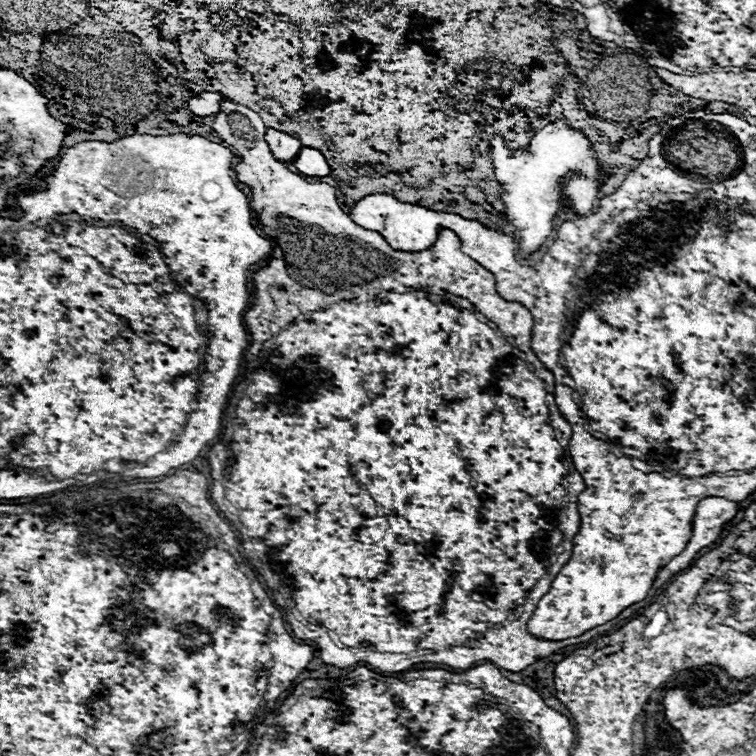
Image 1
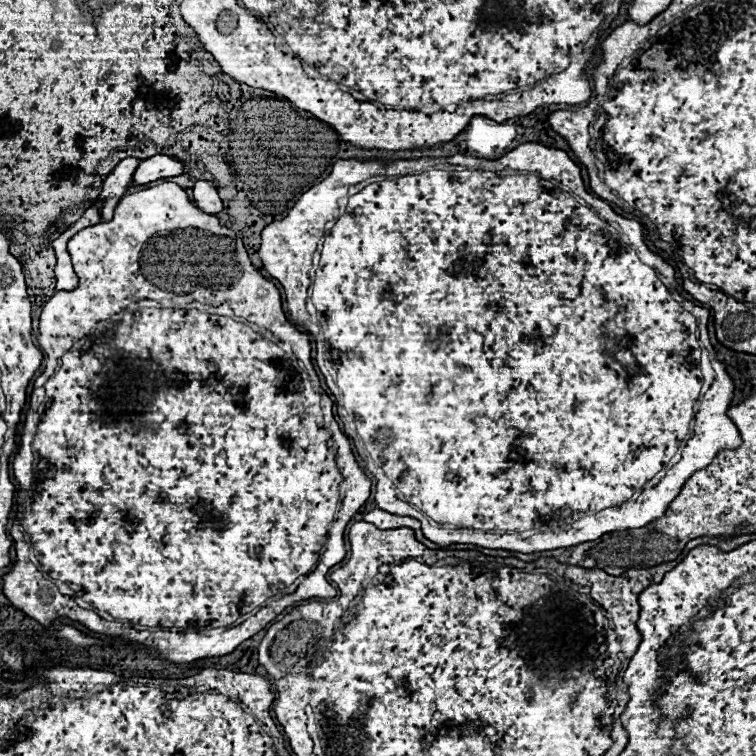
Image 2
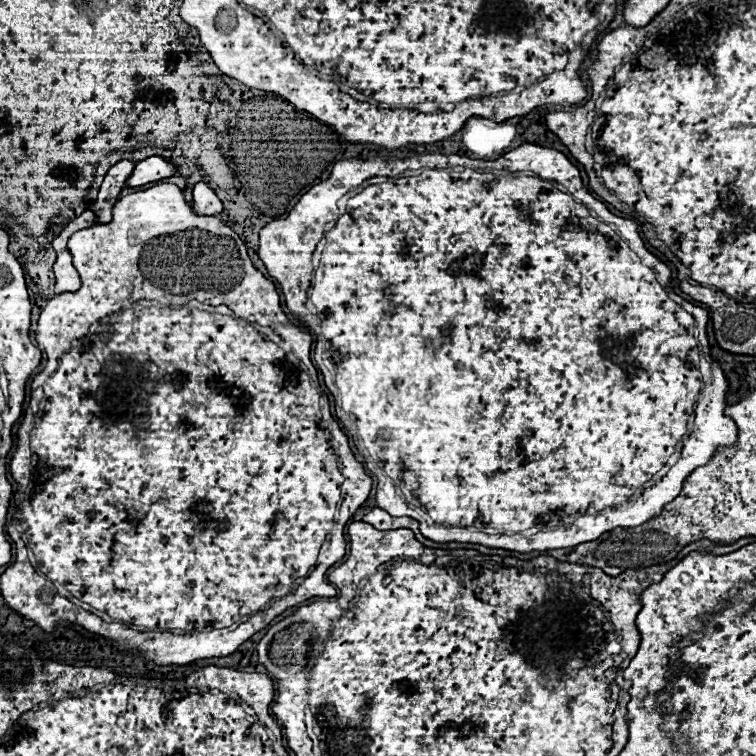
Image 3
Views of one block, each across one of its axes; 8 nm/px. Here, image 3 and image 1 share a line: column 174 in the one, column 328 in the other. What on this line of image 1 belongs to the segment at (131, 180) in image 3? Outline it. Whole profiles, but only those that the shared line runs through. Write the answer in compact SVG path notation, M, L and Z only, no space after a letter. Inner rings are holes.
M302 146L302 150L294 158L294 166L304 176L328 176L330 174L330 166L326 158L316 148L310 148L310 146Z

